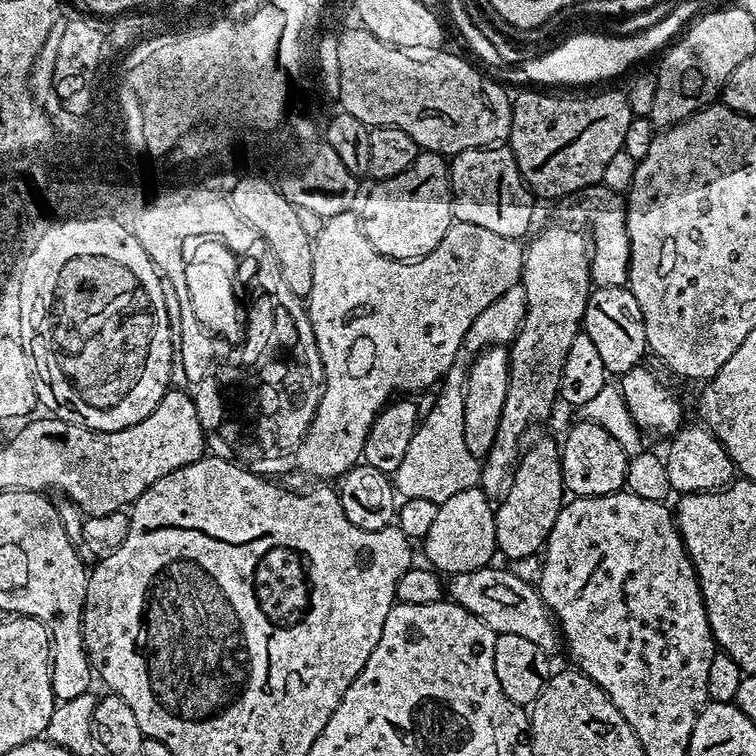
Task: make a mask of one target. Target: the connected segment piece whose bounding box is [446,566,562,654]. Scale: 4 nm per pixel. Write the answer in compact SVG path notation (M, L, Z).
M496 567L455 573L446 584L446 592L452 603L474 614L474 618L482 618L482 622L486 622L486 626L490 626L490 630L498 634L518 634L521 638L534 642L534 646L538 646L543 652L555 653L555 648L561 647L562 633L555 616L544 605L539 591L515 571L507 572L504 568Z

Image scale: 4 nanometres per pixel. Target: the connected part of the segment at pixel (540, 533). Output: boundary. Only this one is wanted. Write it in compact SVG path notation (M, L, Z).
M540 436L530 444L521 451L520 459L516 461L512 475L495 505L496 550L509 562L531 560L543 549L550 530L554 530L554 521L566 503L557 441L555 444L550 437Z

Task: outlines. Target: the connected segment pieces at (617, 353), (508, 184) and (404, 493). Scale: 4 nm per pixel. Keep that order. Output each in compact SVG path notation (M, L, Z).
M627 286L593 287L592 291L588 294L582 331L594 342L594 347L598 350L599 356L602 357L602 366L606 366L608 373L616 378L637 367L643 361L640 359L646 356L648 352L646 326L642 318L642 306L638 306L638 298L634 298L634 294Z
M489 146L462 150L451 157L450 175L452 214L456 220L470 222L470 226L482 226L482 230L494 230L494 234L502 238L520 240L529 235L534 197L518 170L511 148Z
M460 366L449 370L445 388L417 423L410 446L406 446L406 458L402 458L402 466L398 466L394 473L394 487L401 497L441 501L467 488L477 487L478 460L466 448L463 429L465 373Z

